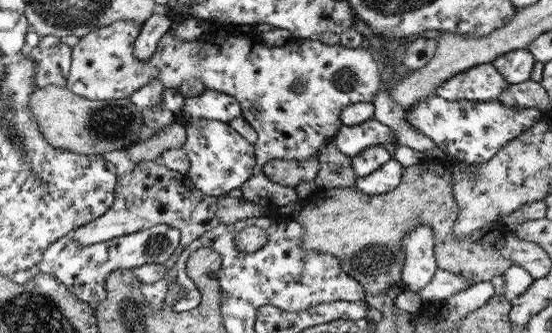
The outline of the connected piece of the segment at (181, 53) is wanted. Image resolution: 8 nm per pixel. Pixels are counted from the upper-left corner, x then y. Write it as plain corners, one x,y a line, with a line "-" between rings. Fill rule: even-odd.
118,20
106,27
98,28
80,37
79,43
72,48
72,62
67,76
67,88
74,94
87,100
109,101
129,99
139,88
147,86
151,80
159,80
164,88
175,88
183,84
183,80
197,78
203,82
205,88
216,92
223,92
233,96
240,103
242,118
257,132
258,141
254,144
257,167
253,175
241,184
243,196
241,198
264,207
289,206
295,202
304,202
299,198
297,187
282,185
272,181
264,174
263,168
271,160
291,160
304,162
317,155
321,144
340,136
342,125
340,115
351,104
372,103
374,94
380,84
378,62
371,53
361,46
347,48
340,44
325,45
319,40
289,40
284,45
271,48
265,46
257,36
245,40
229,38
222,40
214,35
214,28
210,27
194,40
179,40
171,31
165,32
151,57
139,58
133,54
133,46
137,36
141,34
141,23
135,21

